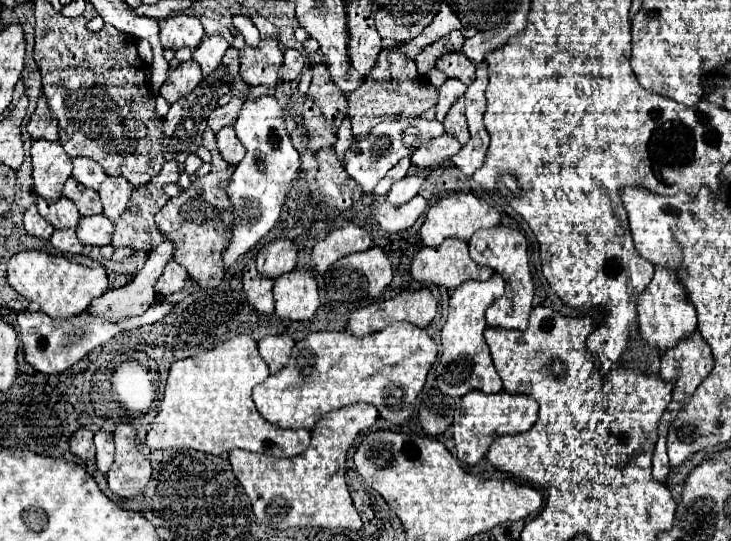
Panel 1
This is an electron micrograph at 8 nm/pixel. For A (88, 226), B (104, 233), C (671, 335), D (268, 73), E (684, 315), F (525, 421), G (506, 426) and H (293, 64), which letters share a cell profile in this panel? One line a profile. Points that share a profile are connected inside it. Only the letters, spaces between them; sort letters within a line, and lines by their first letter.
A B
C E
D
F G
H

